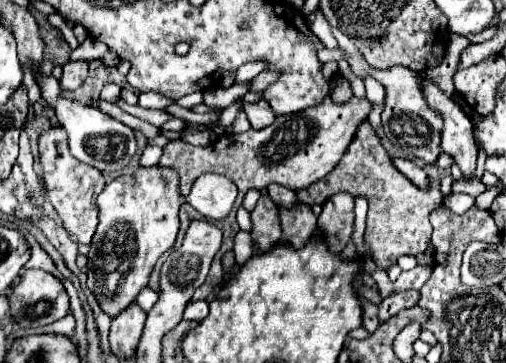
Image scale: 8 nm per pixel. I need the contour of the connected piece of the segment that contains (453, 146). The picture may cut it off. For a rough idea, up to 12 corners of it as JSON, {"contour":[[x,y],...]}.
{"contour":[[422,81],[444,117],[442,151],[474,179],[478,151],[470,115],[436,85]]}

